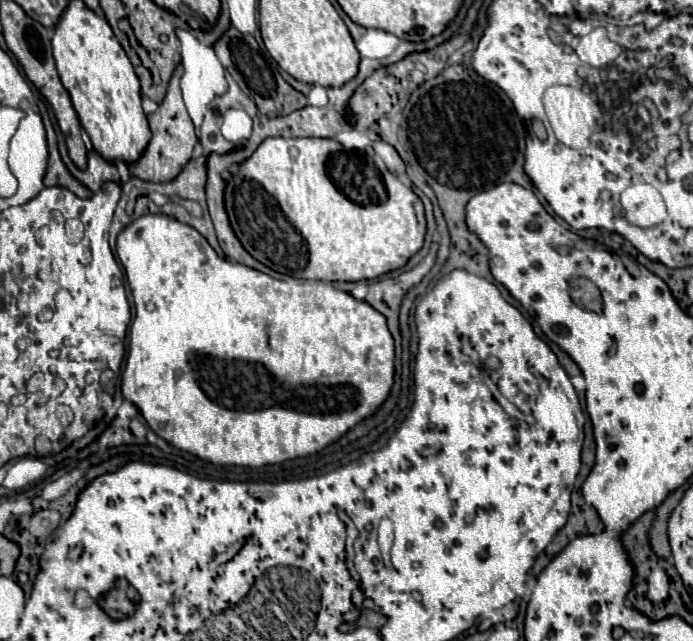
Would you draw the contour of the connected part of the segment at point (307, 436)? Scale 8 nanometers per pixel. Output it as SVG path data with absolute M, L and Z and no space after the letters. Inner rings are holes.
M145 214L133 220L127 228L121 230L117 238L117 256L125 268L127 282L131 286L133 302L135 302L135 320L129 330L129 354L125 360L125 370L121 374L121 392L127 400L131 400L151 426L155 434L171 442L173 446L199 456L201 460L219 464L219 466L267 466L279 464L291 458L309 456L323 450L327 444L341 438L349 428L361 422L365 416L371 416L387 398L393 386L393 338L387 330L385 316L371 308L367 302L355 300L351 294L335 290L331 284L323 282L305 282L305 280L277 280L253 268L227 262L217 256L211 244L191 226L181 224L179 220L163 214ZM369 308L369 316L363 316L363 310ZM347 328L353 328L345 338L341 336Z

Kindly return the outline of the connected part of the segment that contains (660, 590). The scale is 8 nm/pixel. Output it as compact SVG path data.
M653 572L647 578L647 598L651 602L663 604L669 598L669 578L663 572Z

